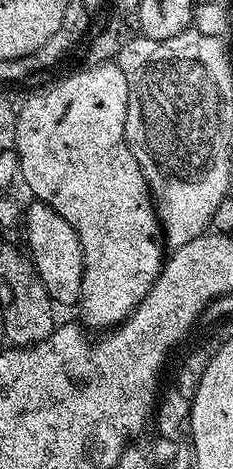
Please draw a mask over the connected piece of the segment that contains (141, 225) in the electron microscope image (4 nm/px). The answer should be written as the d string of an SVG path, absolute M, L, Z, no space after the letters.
M98 63L85 66L85 71L80 71L77 75L68 75L61 83L56 83L53 87L48 87L45 91L40 91L37 95L32 95L16 111L16 162L18 164L18 175L24 183L33 191L35 198L41 203L50 205L54 213L62 213L66 221L74 228L74 233L78 233L78 241L82 245L82 293L78 304L79 322L85 328L104 327L100 329L115 329L124 320L129 319L135 311L136 306L143 301L146 293L156 283L160 276L160 268L164 265L166 258L166 244L162 238L162 228L160 220L156 217L156 209L152 201L152 194L148 192L148 185L144 181L144 174L134 157L130 153L128 142L124 139L124 114L128 112L128 90L126 89L126 77L122 69L115 63Z

